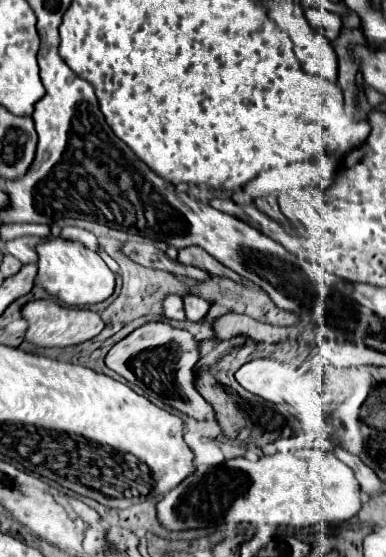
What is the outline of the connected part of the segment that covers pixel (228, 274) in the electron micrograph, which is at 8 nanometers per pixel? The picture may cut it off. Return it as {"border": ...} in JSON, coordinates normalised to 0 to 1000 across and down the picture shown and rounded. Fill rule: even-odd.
{"border":[[[487,443],[487,447],[466,447],[461,451],[461,465],[477,472],[477,476],[497,476],[497,479],[513,479],[544,494],[560,494],[560,497],[585,497],[585,501],[601,501],[611,508],[632,508],[632,501],[596,487],[591,479],[570,476],[549,458],[539,458],[528,447],[518,443]]]}

